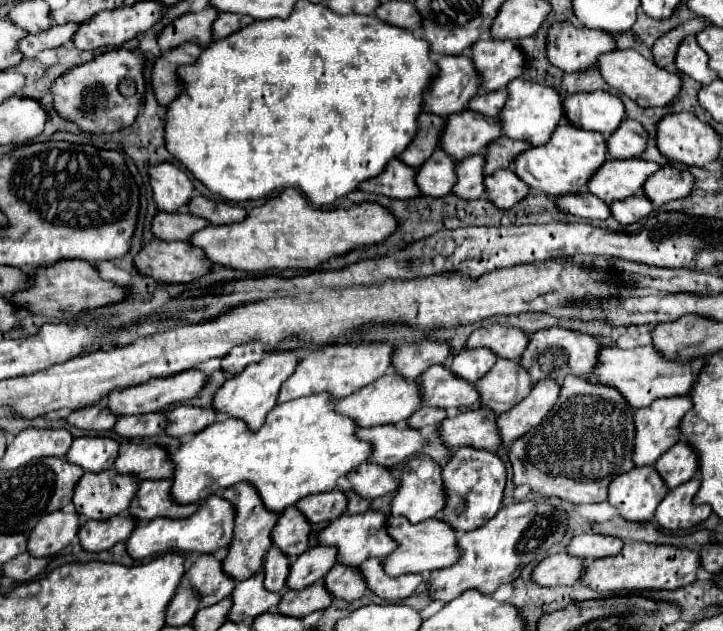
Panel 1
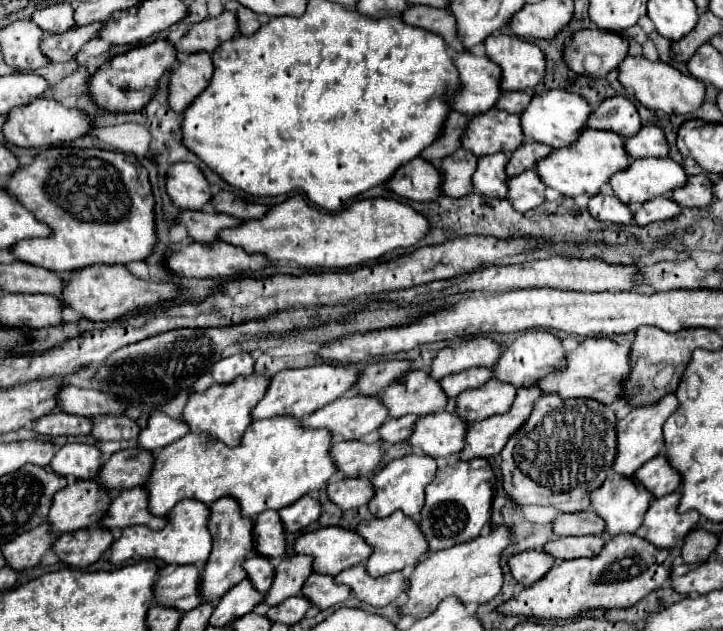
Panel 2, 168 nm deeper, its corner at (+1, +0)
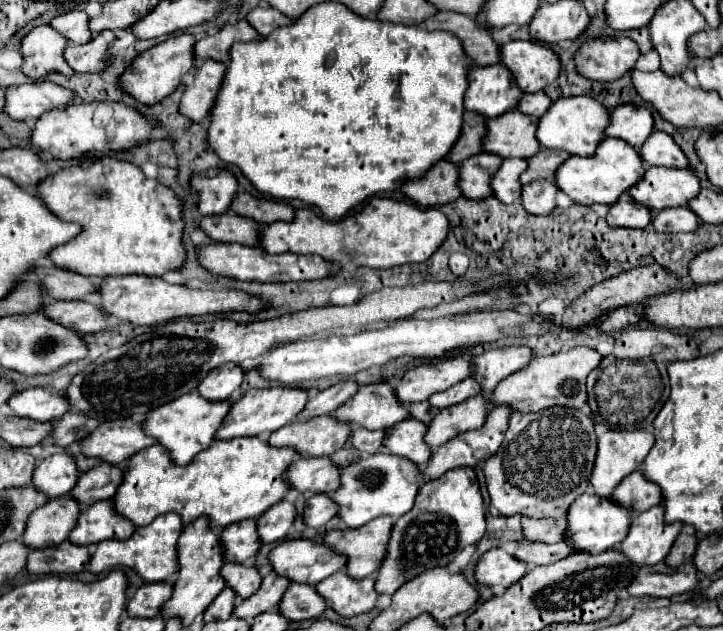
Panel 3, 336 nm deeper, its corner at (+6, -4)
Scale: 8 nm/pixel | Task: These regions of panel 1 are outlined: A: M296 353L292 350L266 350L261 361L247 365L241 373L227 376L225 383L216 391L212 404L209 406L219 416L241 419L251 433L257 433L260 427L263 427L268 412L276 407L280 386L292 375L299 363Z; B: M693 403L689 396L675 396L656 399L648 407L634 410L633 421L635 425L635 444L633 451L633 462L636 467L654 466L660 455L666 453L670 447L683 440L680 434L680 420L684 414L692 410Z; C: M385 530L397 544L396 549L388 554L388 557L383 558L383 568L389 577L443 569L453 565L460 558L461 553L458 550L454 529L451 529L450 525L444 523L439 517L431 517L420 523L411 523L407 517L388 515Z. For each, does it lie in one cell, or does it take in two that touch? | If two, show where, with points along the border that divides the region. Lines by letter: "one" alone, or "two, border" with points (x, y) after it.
A: one
B: one
C: one

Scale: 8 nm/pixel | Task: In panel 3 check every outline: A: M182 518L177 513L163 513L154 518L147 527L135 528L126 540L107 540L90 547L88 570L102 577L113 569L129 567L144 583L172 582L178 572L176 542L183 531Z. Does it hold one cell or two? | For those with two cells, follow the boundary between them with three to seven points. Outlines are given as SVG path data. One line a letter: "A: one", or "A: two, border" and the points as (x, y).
A: one

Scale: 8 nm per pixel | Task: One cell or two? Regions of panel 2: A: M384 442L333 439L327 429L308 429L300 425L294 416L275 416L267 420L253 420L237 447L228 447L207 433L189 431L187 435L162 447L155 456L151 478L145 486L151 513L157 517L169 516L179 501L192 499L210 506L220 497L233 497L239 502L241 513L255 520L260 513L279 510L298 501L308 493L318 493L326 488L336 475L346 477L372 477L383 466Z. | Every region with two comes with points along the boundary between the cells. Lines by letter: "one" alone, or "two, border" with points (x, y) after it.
A: two, border (334, 440), (331, 443), (329, 452), (330, 457), (336, 463), (339, 474)

